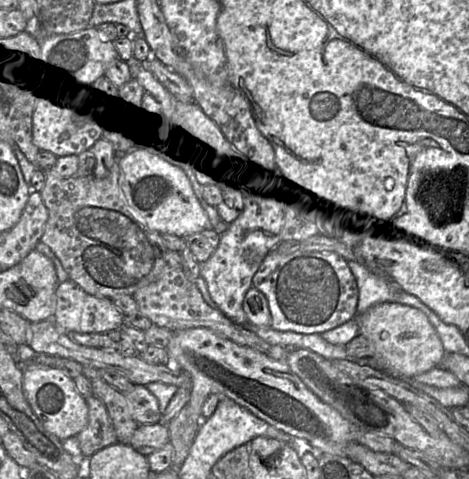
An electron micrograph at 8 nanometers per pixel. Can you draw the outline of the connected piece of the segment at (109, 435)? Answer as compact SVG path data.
M94 395L87 398L86 403L88 422L76 437L83 455L91 457L116 443L117 436L105 404Z

